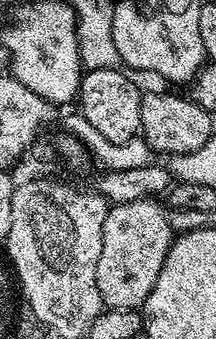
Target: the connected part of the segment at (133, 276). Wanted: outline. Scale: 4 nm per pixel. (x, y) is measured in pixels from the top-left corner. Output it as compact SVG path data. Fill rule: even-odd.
M152 197L135 199L131 203L110 204L107 219L103 219L103 251L99 251L99 267L97 282L101 304L105 309L141 309L147 295L151 295L151 287L155 279L159 279L159 271L163 267L163 259L167 255L175 236L168 223L166 206Z

